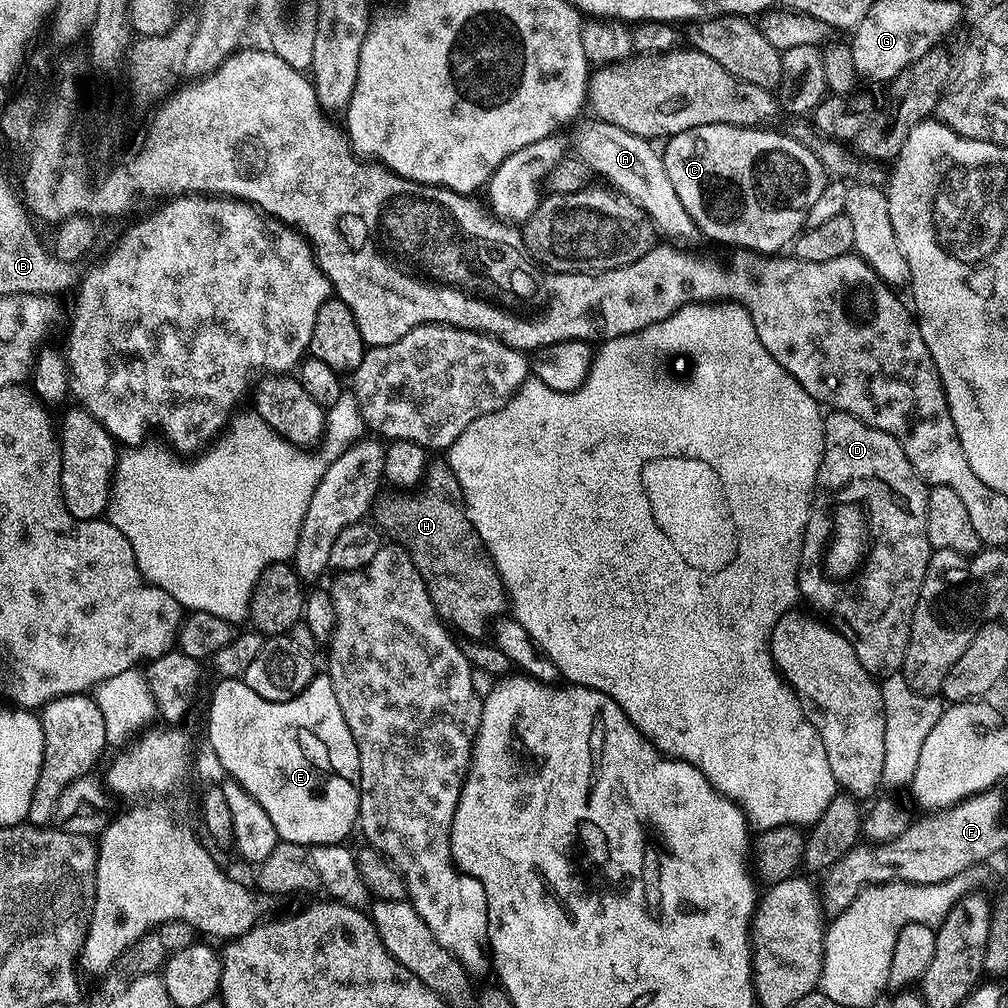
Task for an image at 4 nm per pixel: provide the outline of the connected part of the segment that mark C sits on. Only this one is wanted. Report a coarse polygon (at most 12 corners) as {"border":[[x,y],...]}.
{"border":[[764,126],[667,137],[666,174],[705,237],[776,252],[826,173]]}

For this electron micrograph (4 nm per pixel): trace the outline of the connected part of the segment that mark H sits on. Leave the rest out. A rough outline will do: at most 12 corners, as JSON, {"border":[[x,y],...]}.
{"border":[[433,463],[428,493],[377,499],[408,551],[445,625],[476,640],[508,591]]}

